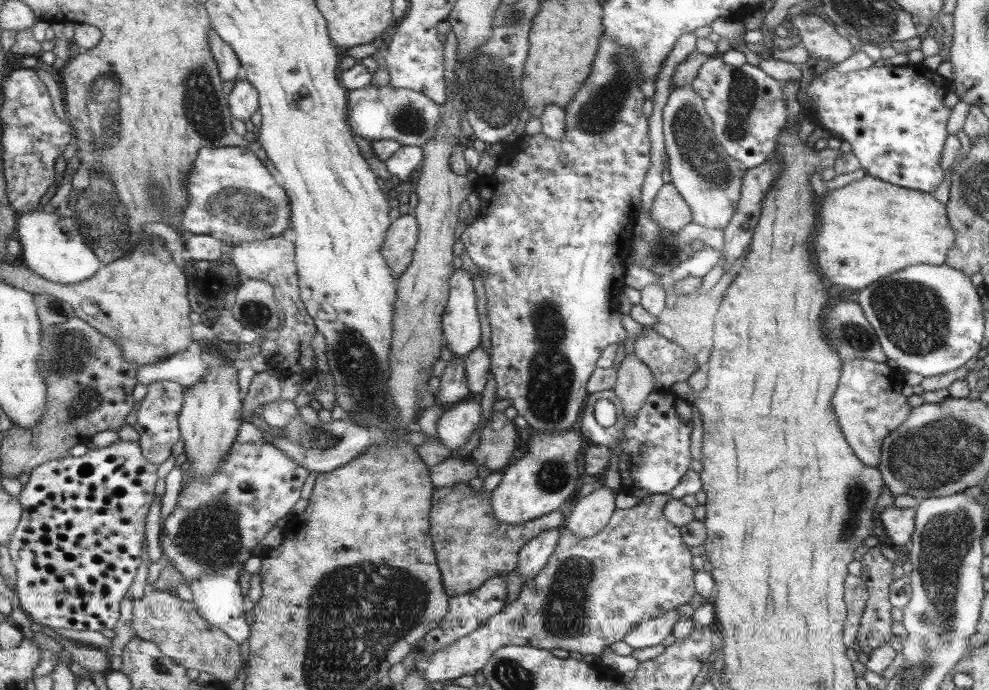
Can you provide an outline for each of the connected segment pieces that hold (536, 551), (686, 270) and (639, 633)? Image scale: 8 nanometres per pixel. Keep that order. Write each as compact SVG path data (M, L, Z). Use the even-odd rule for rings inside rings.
M553 528L537 534L519 549L515 571L524 578L524 582L532 579L546 565L558 544L559 536L560 528Z
M703 244L701 250L695 251L694 254L677 267L669 270L665 281L673 284L685 277L702 278L709 272L721 255L720 250L715 250L708 245Z
M676 608L667 610L666 613L660 614L658 617L635 625L622 640L633 650L662 644L663 640L672 632L673 624L679 621L679 617L679 611Z

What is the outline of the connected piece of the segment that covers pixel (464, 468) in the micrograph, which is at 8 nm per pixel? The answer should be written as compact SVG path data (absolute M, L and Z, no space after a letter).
M447 458L430 469L430 478L435 488L453 486L458 482L465 482L478 476L477 466L469 458Z

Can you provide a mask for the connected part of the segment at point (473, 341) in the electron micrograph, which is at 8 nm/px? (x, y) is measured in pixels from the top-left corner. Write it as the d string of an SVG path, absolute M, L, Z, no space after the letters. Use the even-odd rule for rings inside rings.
M455 270L450 279L450 297L442 321L443 340L453 355L463 358L479 346L479 322L475 292L467 272Z

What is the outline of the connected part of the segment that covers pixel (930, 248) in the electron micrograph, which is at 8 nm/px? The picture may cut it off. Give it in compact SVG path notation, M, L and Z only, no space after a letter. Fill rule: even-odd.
M868 174L861 180L828 192L819 210L823 210L823 218L819 218L819 234L815 234L815 258L819 258L819 270L823 270L823 276L829 282L851 290L861 290L871 282L913 264L941 266L956 238L946 214L946 205L933 194L895 186Z

